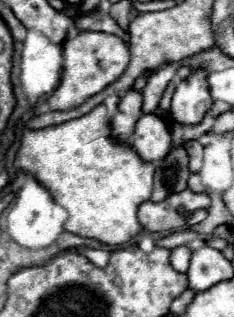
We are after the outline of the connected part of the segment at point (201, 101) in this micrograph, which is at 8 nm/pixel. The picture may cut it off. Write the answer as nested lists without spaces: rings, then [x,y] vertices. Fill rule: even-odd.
[[[192,72],[188,80],[182,80],[172,96],[170,118],[184,126],[200,124],[212,106],[208,92],[206,72]]]

